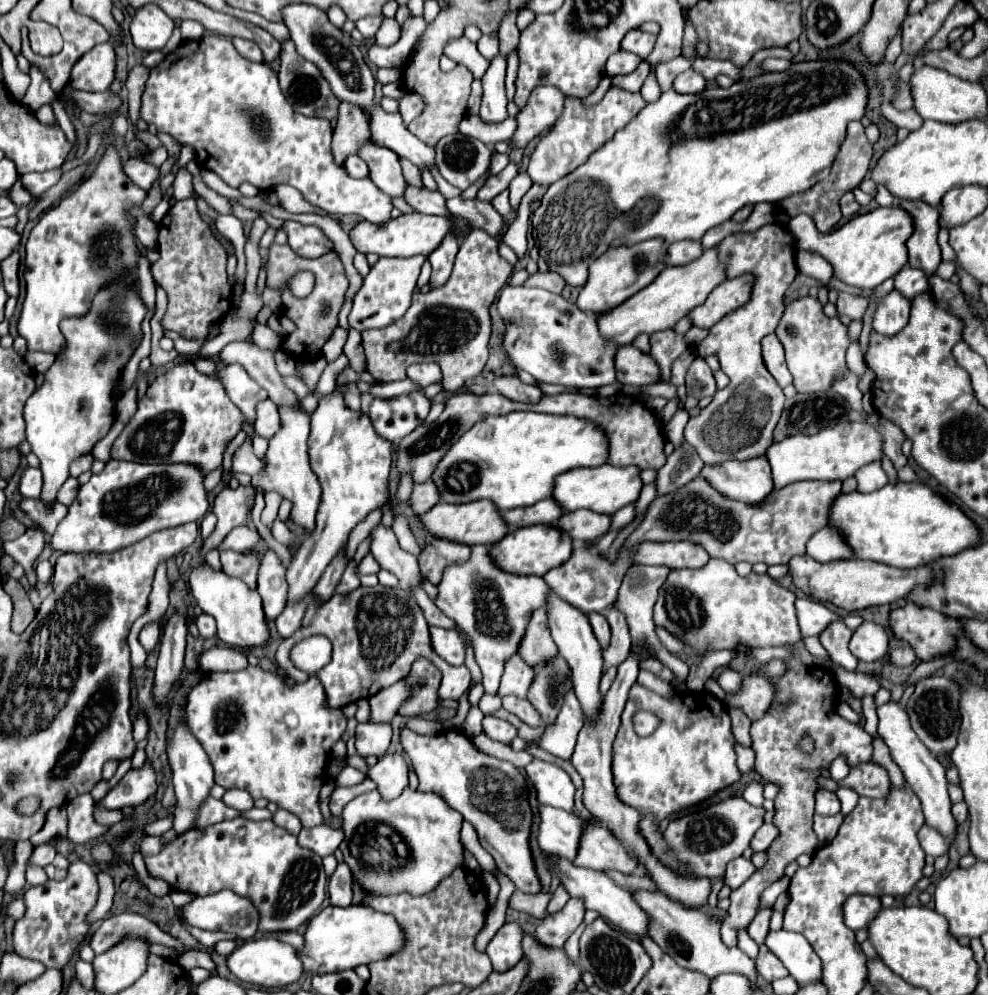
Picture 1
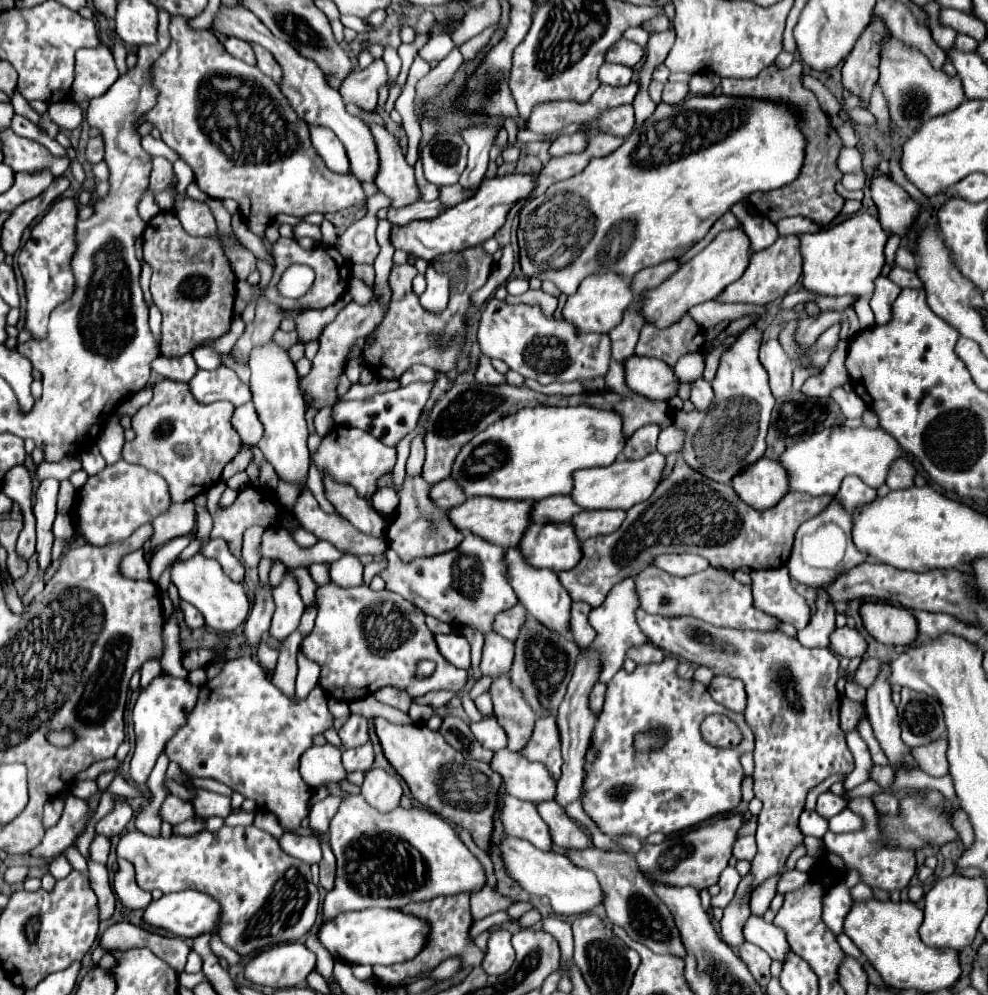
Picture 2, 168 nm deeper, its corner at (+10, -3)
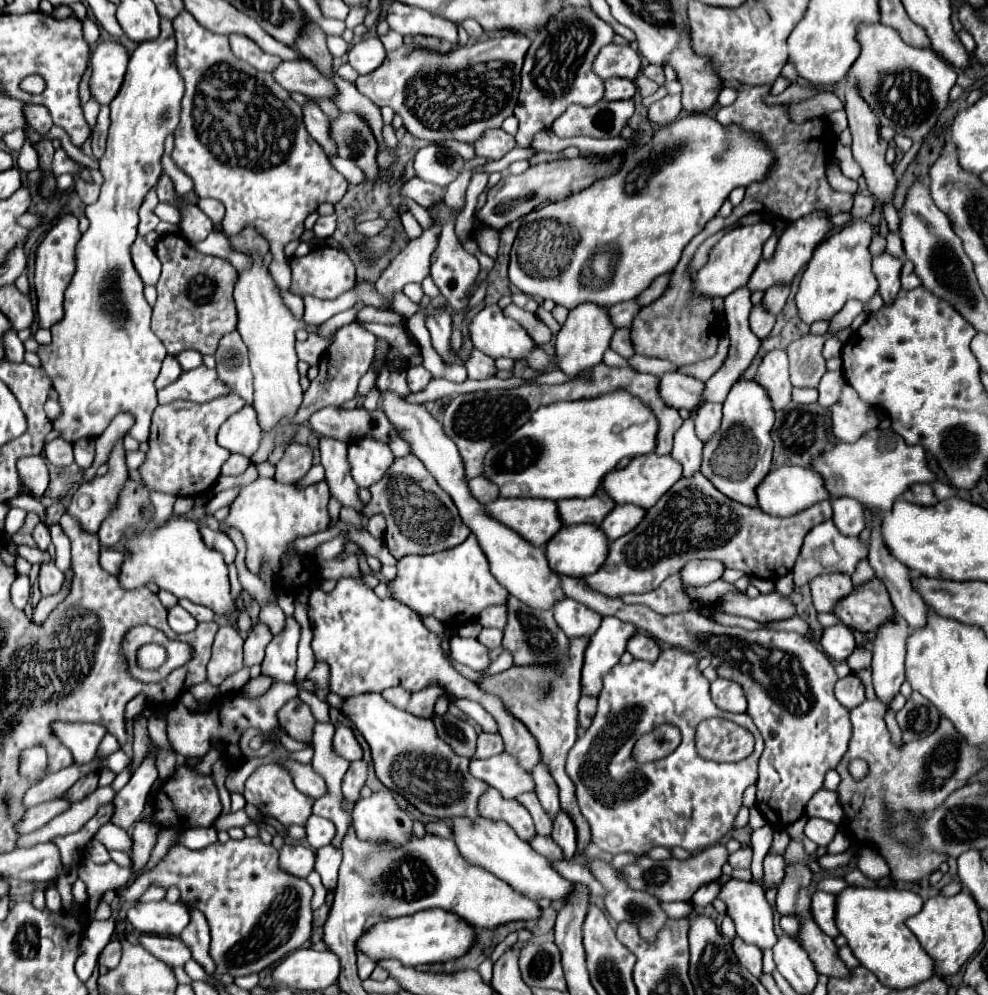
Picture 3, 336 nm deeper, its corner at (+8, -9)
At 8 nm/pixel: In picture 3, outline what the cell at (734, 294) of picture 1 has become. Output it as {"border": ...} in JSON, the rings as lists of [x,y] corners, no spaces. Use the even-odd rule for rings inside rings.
{"border":[[[810,213],[808,217],[790,223],[788,229],[784,231],[784,235],[780,237],[778,245],[776,245],[774,257],[768,259],[768,261],[762,259],[758,263],[756,271],[752,273],[752,277],[750,277],[748,285],[746,285],[750,289],[750,293],[754,293],[754,291],[762,291],[764,293],[764,291],[768,291],[774,285],[790,285],[794,281],[794,277],[802,271],[802,267],[810,261],[814,247],[824,241],[824,237],[830,233],[830,229],[832,229],[832,225],[830,225],[828,217],[822,215],[822,213]]]}

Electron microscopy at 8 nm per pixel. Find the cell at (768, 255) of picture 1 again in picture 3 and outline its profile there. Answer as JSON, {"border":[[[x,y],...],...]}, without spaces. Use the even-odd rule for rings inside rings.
{"border":[[[738,379],[724,401],[724,417],[718,433],[704,443],[700,473],[732,501],[756,507],[754,489],[770,471],[772,461],[772,425],[774,407],[766,389],[762,389],[754,379]]]}

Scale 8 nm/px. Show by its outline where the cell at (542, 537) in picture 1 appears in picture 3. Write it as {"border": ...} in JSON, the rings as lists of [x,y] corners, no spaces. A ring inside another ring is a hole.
{"border":[[[570,525],[570,527],[562,527],[546,545],[546,559],[548,565],[554,573],[558,575],[566,575],[566,577],[584,577],[590,573],[596,573],[606,555],[608,555],[608,539],[604,537],[604,533],[598,531],[596,525]]]}

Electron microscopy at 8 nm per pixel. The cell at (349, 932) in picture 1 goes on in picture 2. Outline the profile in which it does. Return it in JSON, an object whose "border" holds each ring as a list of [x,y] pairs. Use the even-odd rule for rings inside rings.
{"border":[[[366,909],[358,913],[344,913],[334,921],[324,923],[318,931],[322,945],[332,953],[332,957],[338,957],[350,965],[394,965],[410,961],[424,949],[428,935],[430,925],[424,919],[400,909]]]}

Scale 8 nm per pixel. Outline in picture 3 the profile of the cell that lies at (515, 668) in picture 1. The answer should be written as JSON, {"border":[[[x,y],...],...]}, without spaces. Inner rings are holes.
{"border":[[[482,629],[482,633],[478,635],[478,641],[486,649],[500,649],[502,647],[502,631],[500,629]]]}

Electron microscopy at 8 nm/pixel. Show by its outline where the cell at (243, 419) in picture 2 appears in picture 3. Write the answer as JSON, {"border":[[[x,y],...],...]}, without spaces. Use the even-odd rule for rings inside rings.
{"border":[[[246,405],[242,411],[234,413],[218,431],[218,443],[230,453],[254,455],[262,441],[262,431],[256,421],[256,411],[252,405]]]}

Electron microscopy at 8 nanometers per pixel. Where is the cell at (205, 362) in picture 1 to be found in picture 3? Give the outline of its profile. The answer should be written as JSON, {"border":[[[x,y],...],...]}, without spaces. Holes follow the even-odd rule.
{"border":[[[166,357],[162,361],[162,369],[160,369],[160,375],[158,375],[158,381],[156,381],[156,389],[164,389],[166,385],[170,385],[172,381],[178,379],[178,373],[184,373],[178,365],[178,359],[176,357]]]}

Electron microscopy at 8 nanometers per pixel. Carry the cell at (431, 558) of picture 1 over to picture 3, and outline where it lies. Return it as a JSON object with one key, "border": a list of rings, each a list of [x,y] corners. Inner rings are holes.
{"border":[[[414,455],[396,459],[388,473],[370,487],[370,493],[372,501],[366,505],[366,517],[376,513],[386,517],[388,527],[384,533],[384,543],[396,559],[402,559],[404,555],[428,555],[452,549],[464,543],[470,535],[470,529],[458,515],[452,497]]]}

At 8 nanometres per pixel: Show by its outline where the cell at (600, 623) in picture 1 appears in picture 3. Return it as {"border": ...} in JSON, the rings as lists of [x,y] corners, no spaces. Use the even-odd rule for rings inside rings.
{"border":[[[566,597],[554,607],[554,619],[558,627],[566,633],[566,637],[574,639],[574,637],[592,637],[592,633],[598,629],[602,621],[602,615]]]}

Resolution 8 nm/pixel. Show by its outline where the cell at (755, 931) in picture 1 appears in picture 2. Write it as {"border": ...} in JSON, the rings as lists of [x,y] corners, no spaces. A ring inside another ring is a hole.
{"border":[[[782,873],[774,875],[774,877],[766,879],[766,881],[762,881],[762,883],[752,891],[752,901],[750,901],[752,913],[756,913],[756,915],[764,915],[764,913],[766,913],[766,909],[770,907],[770,901],[772,901],[774,895],[776,895],[776,883],[780,881],[780,877],[782,877]]]}

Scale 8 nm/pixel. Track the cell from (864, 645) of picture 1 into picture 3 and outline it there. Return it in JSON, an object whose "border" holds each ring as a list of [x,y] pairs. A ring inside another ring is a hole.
{"border":[[[842,623],[824,629],[820,645],[822,645],[824,653],[830,659],[838,661],[838,663],[846,661],[854,653],[854,649],[856,649],[856,641],[854,641],[852,631],[846,625],[842,625]]]}

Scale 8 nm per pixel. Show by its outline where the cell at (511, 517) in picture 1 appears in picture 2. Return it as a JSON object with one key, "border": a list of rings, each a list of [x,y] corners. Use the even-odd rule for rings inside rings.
{"border":[[[554,495],[548,499],[540,499],[532,509],[534,523],[552,523],[552,521],[572,521],[574,515],[582,511],[580,505],[572,501],[570,495]]]}

